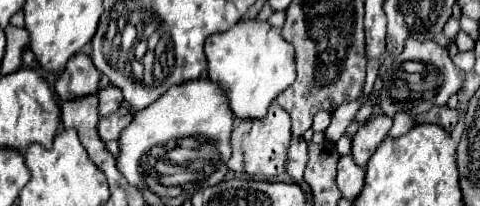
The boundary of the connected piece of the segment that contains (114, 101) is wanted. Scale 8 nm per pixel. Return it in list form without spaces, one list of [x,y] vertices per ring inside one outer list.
[[[107,86],[105,90],[99,90],[99,114],[115,114],[115,110],[121,108],[123,102],[123,92],[115,86]]]

